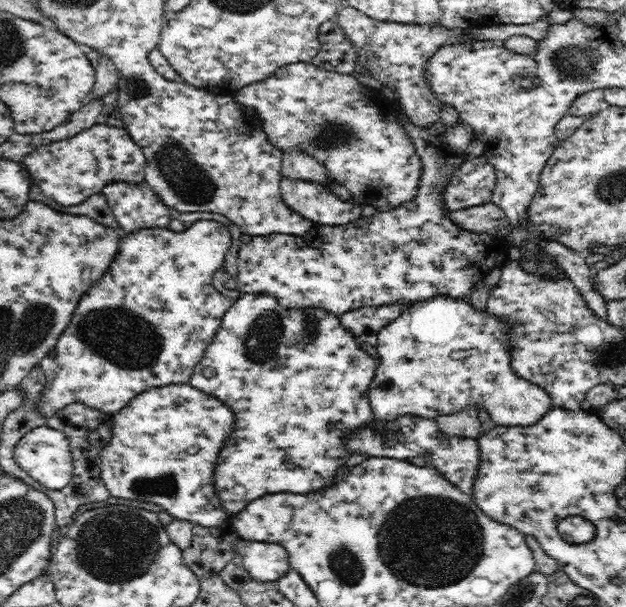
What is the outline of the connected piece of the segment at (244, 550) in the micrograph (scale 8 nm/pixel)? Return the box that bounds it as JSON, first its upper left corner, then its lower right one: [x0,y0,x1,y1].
[236,539,291,582]

